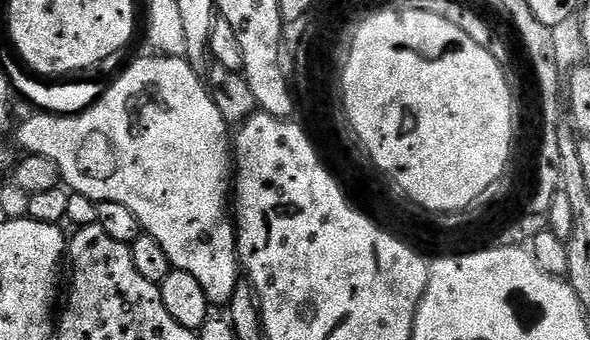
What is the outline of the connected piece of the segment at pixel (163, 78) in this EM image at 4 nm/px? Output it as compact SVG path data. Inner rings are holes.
M149 54L150 56L146 56L143 60L138 60L135 64L130 64L126 68L126 72L122 72L118 76L118 81L115 82L114 85L107 87L105 91L102 93L102 97L100 97L95 104L91 106L91 108L86 108L84 111L78 113L77 116L59 116L57 114L34 114L38 116L30 116L26 120L26 149L25 151L32 156L43 156L44 158L48 158L52 162L56 162L56 166L58 167L58 174L61 180L61 183L65 185L67 189L71 193L87 196L88 199L93 200L95 202L101 202L107 200L108 202L120 202L124 206L128 206L128 210L132 210L132 214L136 214L136 218L140 222L140 226L142 227L143 233L147 236L151 236L152 238L156 238L156 242L160 242L160 246L164 246L164 254L168 254L168 258L170 259L171 265L179 272L187 272L188 274L192 274L192 278L196 278L196 282L200 282L200 286L204 290L204 294L207 298L209 298L211 305L218 306L218 304L222 304L222 306L229 305L230 299L232 298L232 294L238 289L240 283L240 261L238 258L238 241L236 239L236 229L228 219L228 136L226 140L226 132L228 132L228 126L224 122L224 118L220 118L220 110L216 110L216 102L212 102L212 98L210 97L210 93L206 91L205 83L200 79L200 76L197 76L195 65L191 64L189 60L180 57L180 56L160 56L157 54Z

